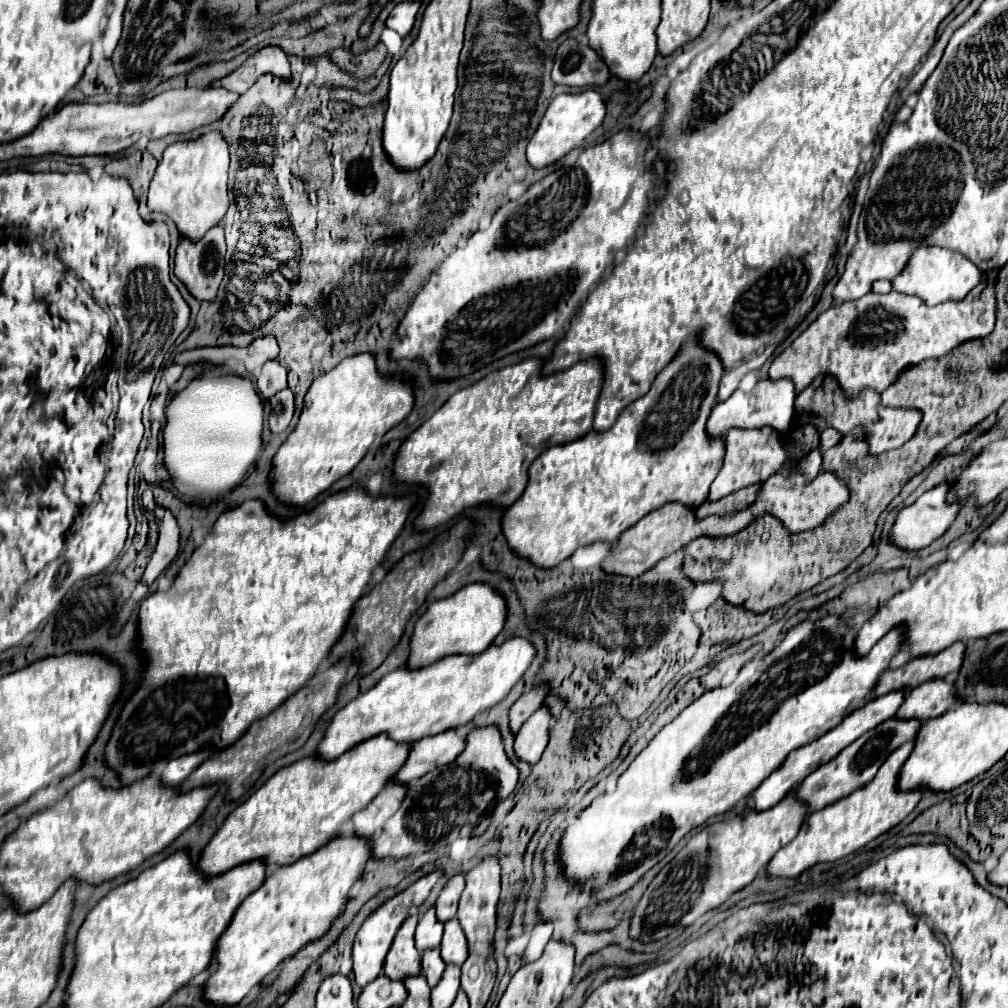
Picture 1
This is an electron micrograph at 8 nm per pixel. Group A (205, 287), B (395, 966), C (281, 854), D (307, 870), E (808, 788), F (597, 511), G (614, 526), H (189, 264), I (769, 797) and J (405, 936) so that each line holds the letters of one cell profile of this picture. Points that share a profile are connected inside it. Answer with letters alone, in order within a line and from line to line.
A H
B J
C
D
E
F G
I

